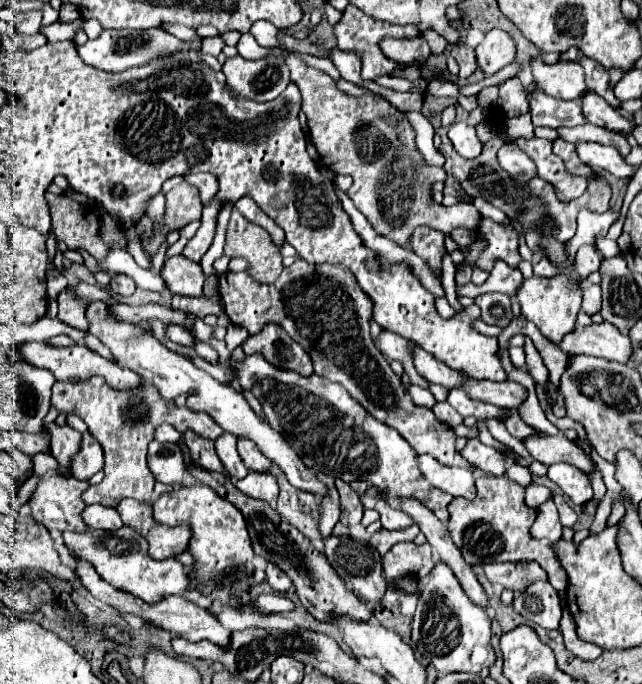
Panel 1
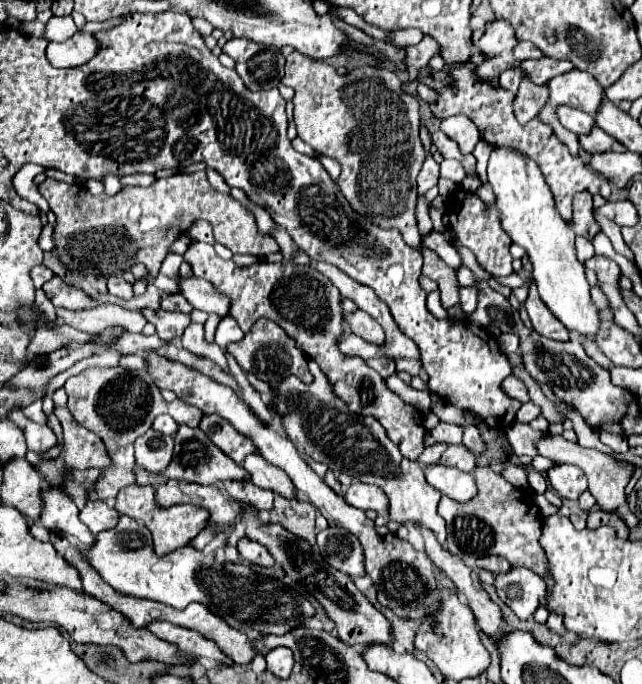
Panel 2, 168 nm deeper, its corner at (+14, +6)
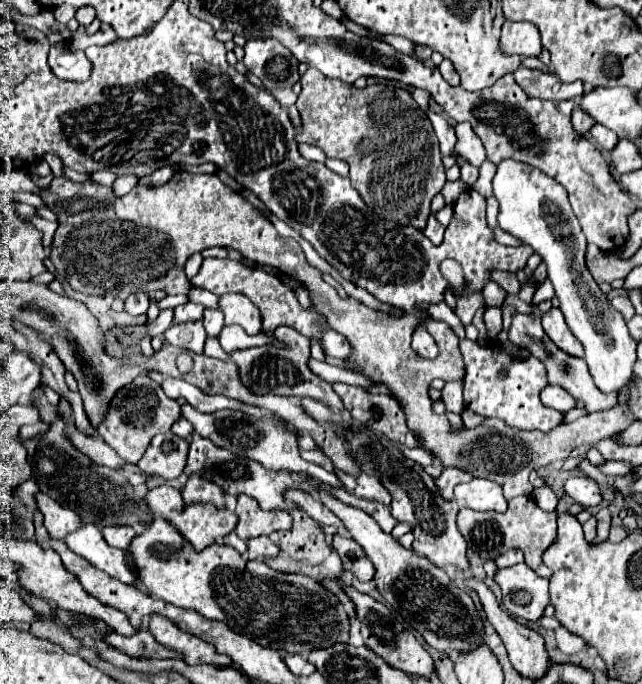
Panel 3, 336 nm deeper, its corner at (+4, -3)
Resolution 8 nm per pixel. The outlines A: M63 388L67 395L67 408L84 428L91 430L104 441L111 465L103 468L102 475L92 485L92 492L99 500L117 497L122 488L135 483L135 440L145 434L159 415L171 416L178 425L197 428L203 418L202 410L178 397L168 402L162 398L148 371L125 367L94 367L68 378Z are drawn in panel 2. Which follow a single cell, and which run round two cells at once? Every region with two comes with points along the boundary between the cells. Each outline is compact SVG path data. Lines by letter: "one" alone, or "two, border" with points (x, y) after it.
A: one

